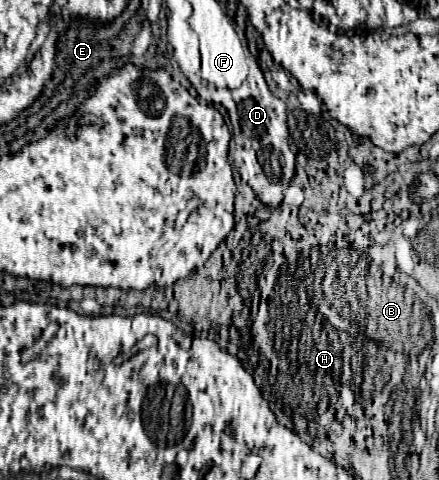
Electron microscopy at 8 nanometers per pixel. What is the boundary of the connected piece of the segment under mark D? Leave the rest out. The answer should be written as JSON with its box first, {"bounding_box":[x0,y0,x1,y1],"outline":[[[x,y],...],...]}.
{"bounding_box":[208,57,294,207],"outline":[[[250,57],[250,73],[240,85],[240,89],[216,89],[210,91],[208,101],[220,103],[226,107],[232,123],[234,139],[234,165],[258,199],[268,207],[278,207],[282,201],[282,191],[294,175],[294,153],[288,143],[288,125],[286,125],[286,103],[280,101],[268,89],[262,71],[256,59]]]}

